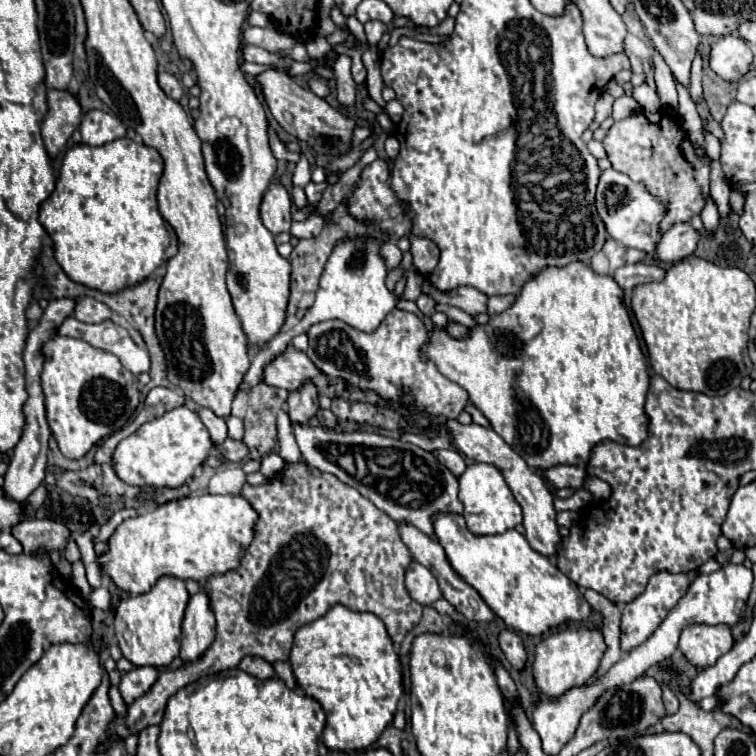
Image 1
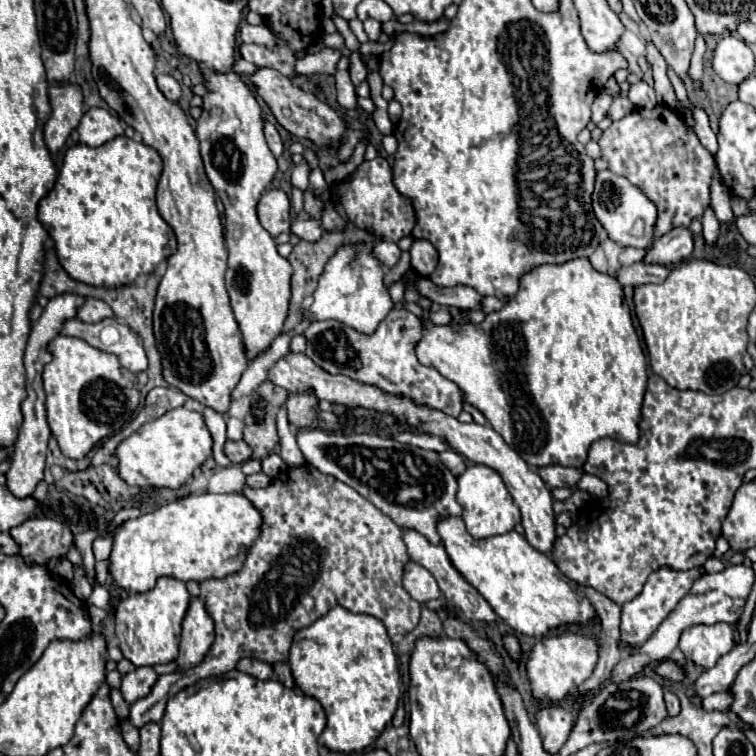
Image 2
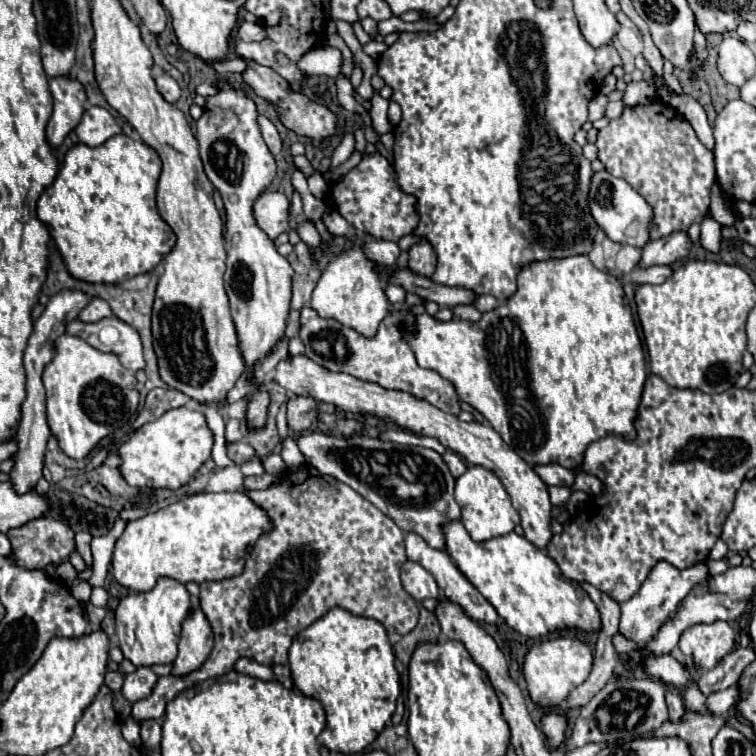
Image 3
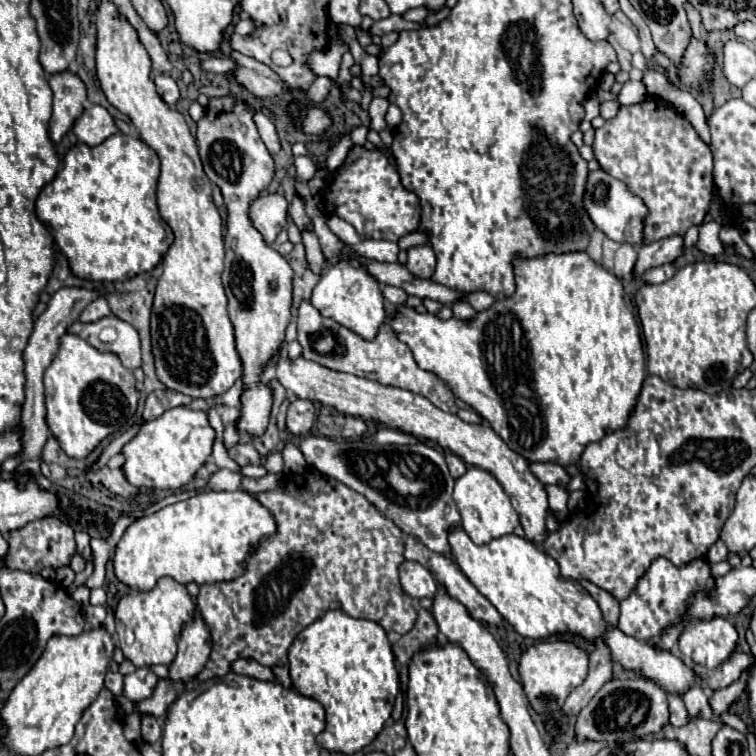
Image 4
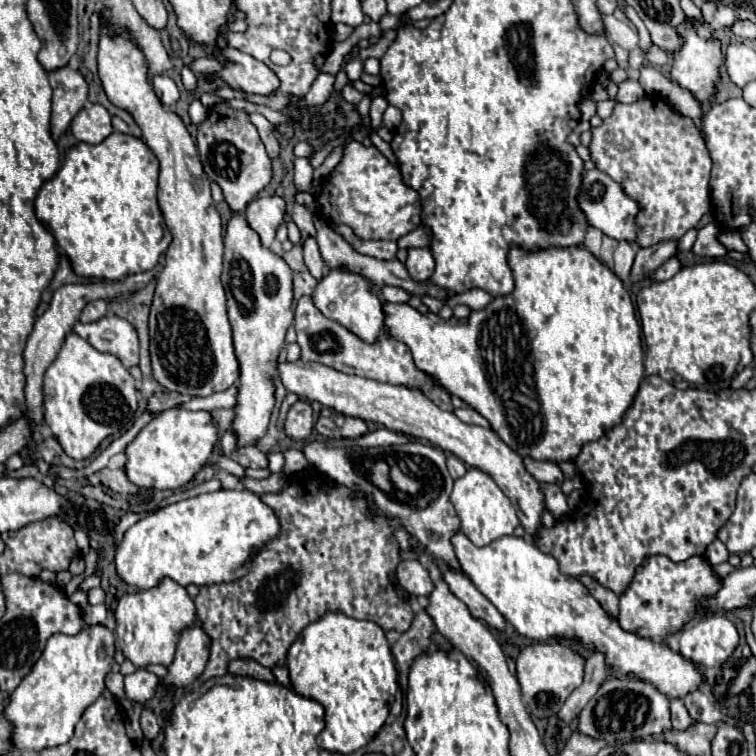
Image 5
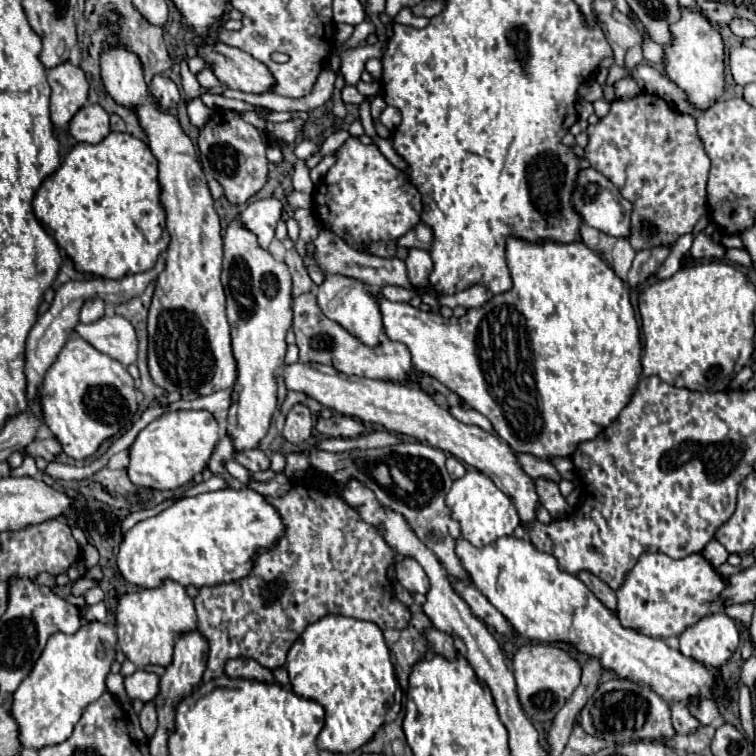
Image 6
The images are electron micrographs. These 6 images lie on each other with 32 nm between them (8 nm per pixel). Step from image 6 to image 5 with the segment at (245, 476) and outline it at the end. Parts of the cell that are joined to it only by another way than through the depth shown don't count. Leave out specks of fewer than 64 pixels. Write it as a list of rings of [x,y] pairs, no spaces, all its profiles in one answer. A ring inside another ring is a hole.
[[[216,446],[216,450],[214,450],[214,454],[216,454],[216,462],[218,462],[218,466],[220,466],[222,470],[226,470],[226,472],[234,474],[236,478],[244,480],[246,470],[244,470],[238,462],[234,462],[234,460],[230,460],[230,458],[226,458],[226,456],[222,456],[222,454],[220,454],[220,450],[218,450],[218,446]]]

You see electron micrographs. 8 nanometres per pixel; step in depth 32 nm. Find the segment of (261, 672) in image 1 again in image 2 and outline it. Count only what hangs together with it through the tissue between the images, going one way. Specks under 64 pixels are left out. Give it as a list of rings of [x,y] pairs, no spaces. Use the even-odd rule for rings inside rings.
[[[242,658],[238,662],[238,670],[244,672],[244,674],[250,674],[254,678],[260,678],[260,680],[268,680],[268,678],[274,678],[274,672],[272,672],[272,666],[266,664],[266,662],[260,662],[256,658]]]

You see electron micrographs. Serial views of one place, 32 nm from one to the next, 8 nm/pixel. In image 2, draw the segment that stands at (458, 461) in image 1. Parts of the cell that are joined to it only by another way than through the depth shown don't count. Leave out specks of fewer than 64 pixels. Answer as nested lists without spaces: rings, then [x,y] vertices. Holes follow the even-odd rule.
[[[447,449],[440,454],[440,460],[448,466],[448,470],[454,474],[454,476],[460,476],[464,470],[466,470],[466,462],[464,458],[460,458],[456,452],[452,452],[452,449]]]

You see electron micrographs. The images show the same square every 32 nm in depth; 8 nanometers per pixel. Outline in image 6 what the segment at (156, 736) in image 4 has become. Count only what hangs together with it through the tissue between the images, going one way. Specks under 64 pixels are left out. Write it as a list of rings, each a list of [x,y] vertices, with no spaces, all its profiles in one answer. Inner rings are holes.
[[[146,702],[144,708],[142,708],[142,712],[140,712],[140,726],[142,726],[144,734],[152,736],[154,730],[156,730],[156,724],[158,724],[156,722],[156,710],[154,710],[154,706],[150,702]]]

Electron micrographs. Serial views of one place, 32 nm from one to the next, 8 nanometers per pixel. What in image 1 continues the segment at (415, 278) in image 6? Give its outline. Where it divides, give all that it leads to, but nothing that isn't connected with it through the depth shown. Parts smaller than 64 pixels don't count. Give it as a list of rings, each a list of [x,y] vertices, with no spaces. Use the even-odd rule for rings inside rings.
[[[410,236],[410,242],[412,242],[410,252],[412,252],[412,258],[414,258],[416,270],[418,270],[422,276],[428,276],[428,274],[436,268],[438,260],[440,260],[440,250],[438,250],[438,246],[436,246],[432,240],[428,240],[428,238],[418,238],[418,236]]]

